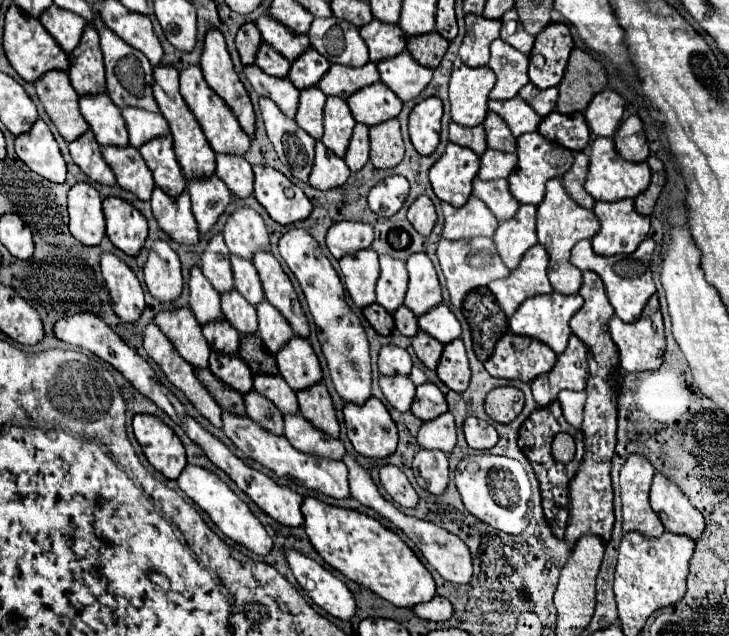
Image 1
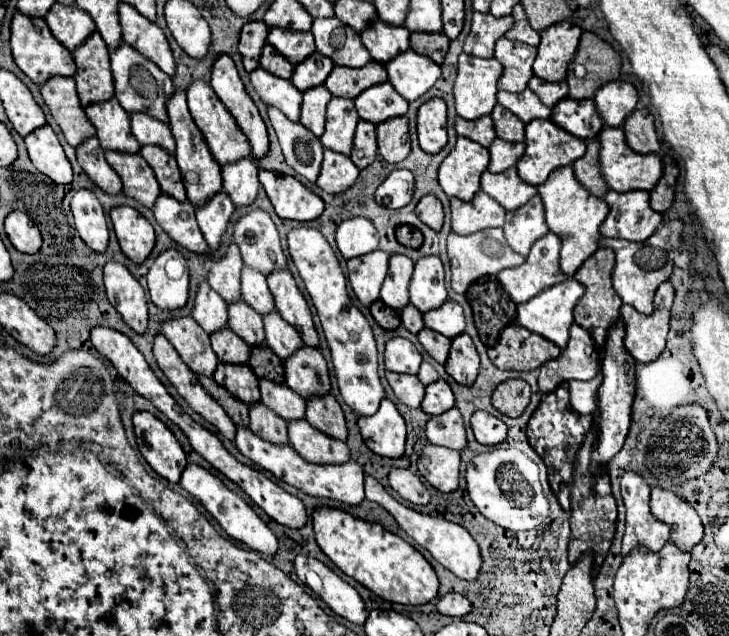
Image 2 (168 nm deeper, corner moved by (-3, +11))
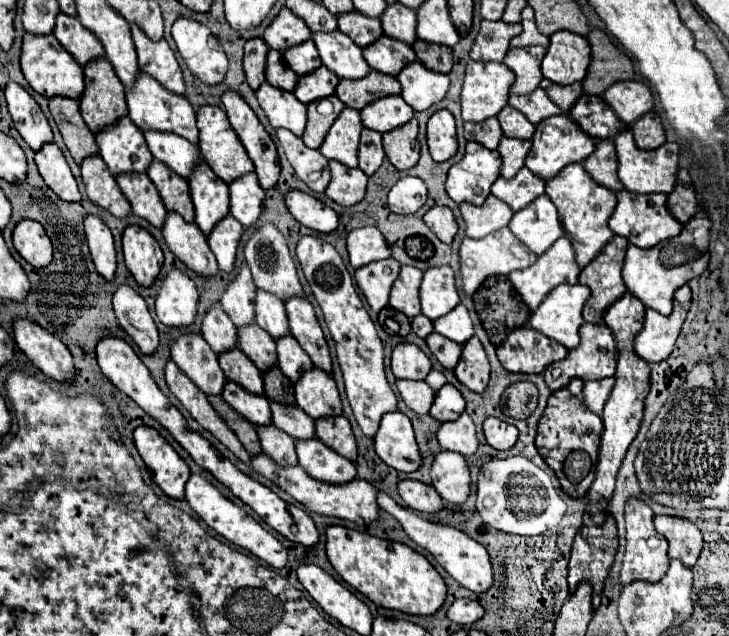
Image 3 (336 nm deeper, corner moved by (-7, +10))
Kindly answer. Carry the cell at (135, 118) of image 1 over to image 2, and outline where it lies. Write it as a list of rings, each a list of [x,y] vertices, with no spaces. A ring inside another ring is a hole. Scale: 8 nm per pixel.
[[[132,113],[132,133],[140,145],[160,145],[166,151],[174,153],[174,137],[170,125],[154,119],[148,113]]]

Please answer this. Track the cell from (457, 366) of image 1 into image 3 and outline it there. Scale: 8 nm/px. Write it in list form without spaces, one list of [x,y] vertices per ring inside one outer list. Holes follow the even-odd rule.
[[[474,336],[464,344],[462,358],[454,368],[456,378],[472,392],[482,394],[490,380],[490,362],[482,348],[482,342]]]

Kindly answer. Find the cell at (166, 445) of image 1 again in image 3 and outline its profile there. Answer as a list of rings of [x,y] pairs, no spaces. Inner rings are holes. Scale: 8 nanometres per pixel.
[[[148,426],[134,430],[134,444],[150,470],[152,480],[162,488],[162,492],[174,500],[182,500],[190,470],[176,450],[154,428]]]

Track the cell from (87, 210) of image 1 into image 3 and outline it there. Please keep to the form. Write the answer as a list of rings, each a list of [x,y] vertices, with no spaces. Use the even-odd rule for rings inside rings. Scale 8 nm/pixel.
[[[86,216],[84,220],[84,232],[86,240],[90,246],[90,254],[94,260],[94,266],[98,274],[110,282],[114,280],[116,272],[116,250],[114,250],[114,240],[110,228],[96,216]]]

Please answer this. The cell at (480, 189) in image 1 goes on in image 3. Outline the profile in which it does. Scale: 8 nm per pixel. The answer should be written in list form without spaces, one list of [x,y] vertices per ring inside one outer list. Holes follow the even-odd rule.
[[[522,168],[512,180],[498,178],[492,184],[492,194],[500,200],[504,200],[514,212],[528,206],[534,198],[544,194],[544,180],[540,180],[536,174],[532,174],[528,168]]]

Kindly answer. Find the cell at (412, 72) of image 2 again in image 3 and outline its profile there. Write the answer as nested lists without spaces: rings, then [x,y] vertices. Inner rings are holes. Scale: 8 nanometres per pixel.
[[[418,60],[408,64],[400,74],[398,82],[402,84],[402,98],[406,104],[414,108],[414,112],[428,110],[436,102],[440,102],[450,86],[450,78],[446,74],[428,70]]]

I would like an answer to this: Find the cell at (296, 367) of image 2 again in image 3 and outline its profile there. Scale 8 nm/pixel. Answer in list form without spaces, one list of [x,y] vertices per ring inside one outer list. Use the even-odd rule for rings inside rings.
[[[320,368],[308,370],[296,382],[296,404],[314,420],[334,418],[342,414],[342,402],[336,382]]]

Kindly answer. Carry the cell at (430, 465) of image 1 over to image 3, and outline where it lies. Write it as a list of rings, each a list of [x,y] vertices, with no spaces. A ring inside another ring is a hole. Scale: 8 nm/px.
[[[440,452],[432,464],[432,486],[450,504],[466,502],[470,494],[470,470],[464,456]]]

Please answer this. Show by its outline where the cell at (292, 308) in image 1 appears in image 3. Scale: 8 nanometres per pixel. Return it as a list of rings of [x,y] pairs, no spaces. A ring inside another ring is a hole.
[[[290,298],[286,304],[288,320],[292,336],[298,340],[298,344],[306,350],[310,360],[316,368],[332,374],[332,360],[328,352],[328,344],[324,338],[324,332],[316,320],[314,308],[304,298]]]

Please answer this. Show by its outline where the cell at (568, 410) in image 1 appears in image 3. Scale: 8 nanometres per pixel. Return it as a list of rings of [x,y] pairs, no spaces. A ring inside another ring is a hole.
[[[604,378],[604,380],[596,380],[596,382],[586,382],[584,384],[584,404],[588,406],[588,410],[592,410],[594,414],[602,414],[602,408],[610,396],[610,390],[614,386],[614,378]]]

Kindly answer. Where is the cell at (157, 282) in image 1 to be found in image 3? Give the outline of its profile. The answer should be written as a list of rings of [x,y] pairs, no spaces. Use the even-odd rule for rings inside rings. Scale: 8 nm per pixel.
[[[172,270],[158,292],[156,316],[168,328],[188,328],[198,310],[198,290],[180,270]]]

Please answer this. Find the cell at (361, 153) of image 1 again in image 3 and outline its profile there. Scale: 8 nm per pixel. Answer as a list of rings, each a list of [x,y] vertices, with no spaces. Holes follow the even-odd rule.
[[[362,130],[360,136],[360,150],[358,150],[358,160],[360,160],[360,170],[366,176],[372,176],[382,160],[384,160],[384,148],[382,148],[382,134],[376,134],[374,130]]]

